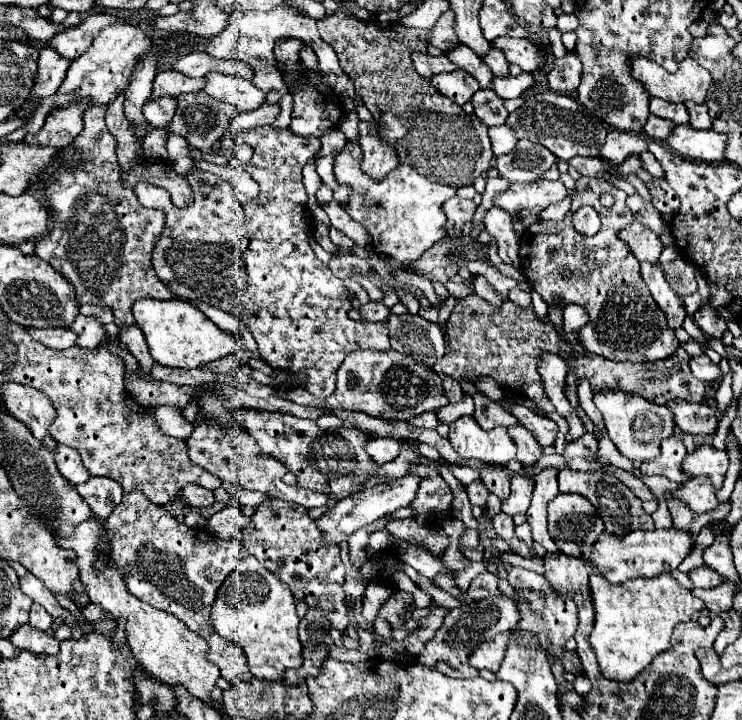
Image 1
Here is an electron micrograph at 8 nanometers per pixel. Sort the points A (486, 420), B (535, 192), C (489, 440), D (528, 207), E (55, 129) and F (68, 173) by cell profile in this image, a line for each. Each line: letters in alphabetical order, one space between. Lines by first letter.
A
B D
C
E
F

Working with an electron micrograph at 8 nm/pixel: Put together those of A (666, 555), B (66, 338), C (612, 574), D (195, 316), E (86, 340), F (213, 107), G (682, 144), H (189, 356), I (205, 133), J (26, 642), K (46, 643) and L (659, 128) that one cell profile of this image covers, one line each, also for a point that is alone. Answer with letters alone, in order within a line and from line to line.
A C
B
D H
E
F I
G
J K
L

